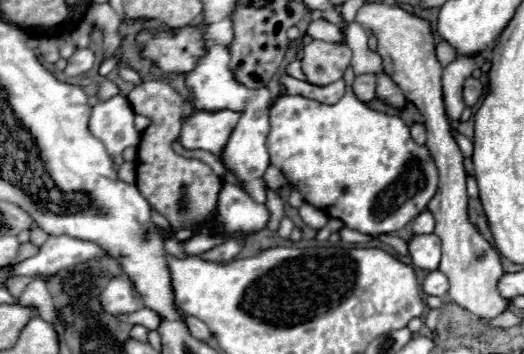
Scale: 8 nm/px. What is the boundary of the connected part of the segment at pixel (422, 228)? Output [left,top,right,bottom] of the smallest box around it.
[412,211,434,235]

